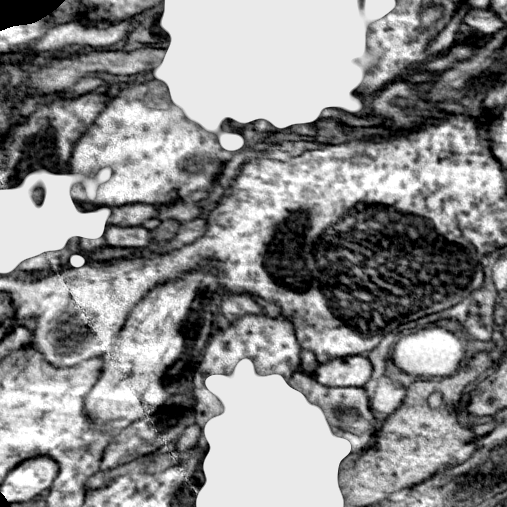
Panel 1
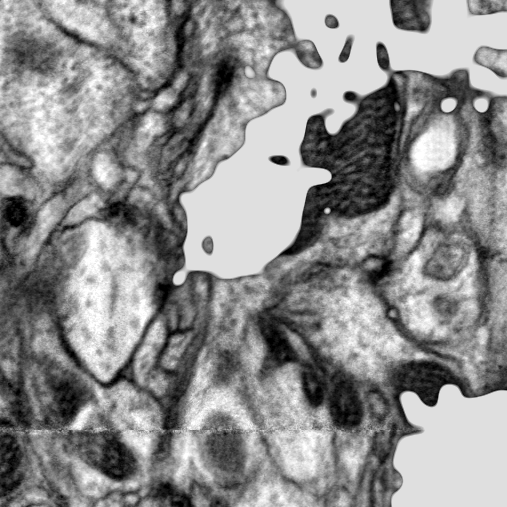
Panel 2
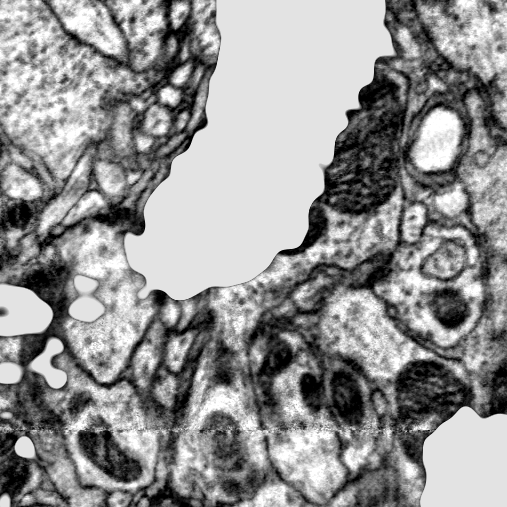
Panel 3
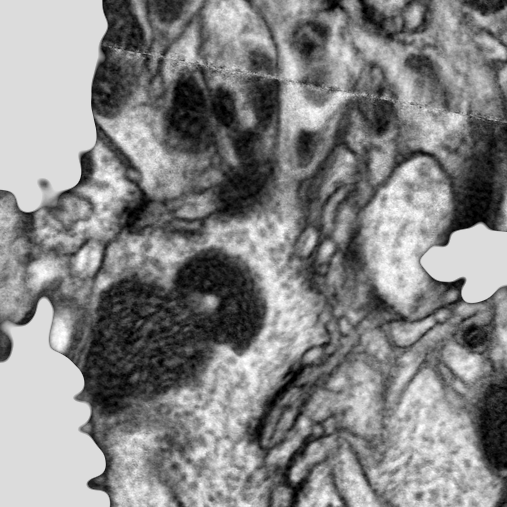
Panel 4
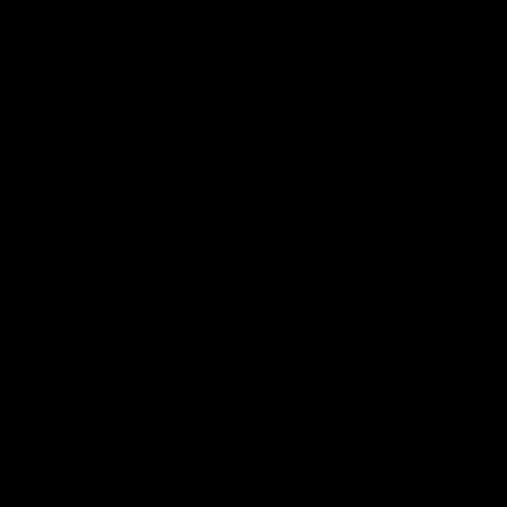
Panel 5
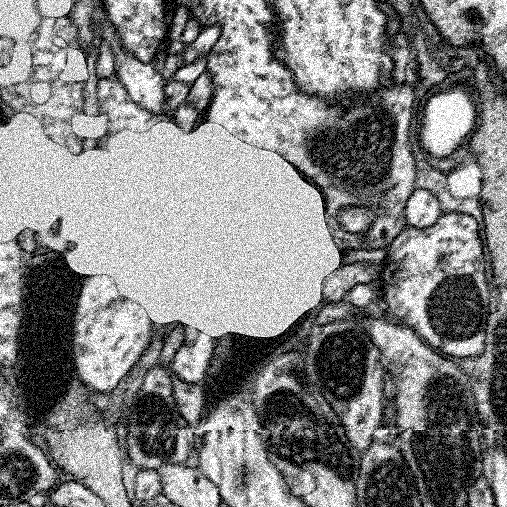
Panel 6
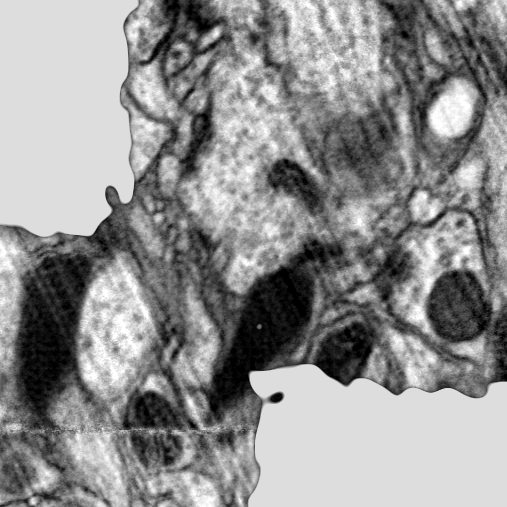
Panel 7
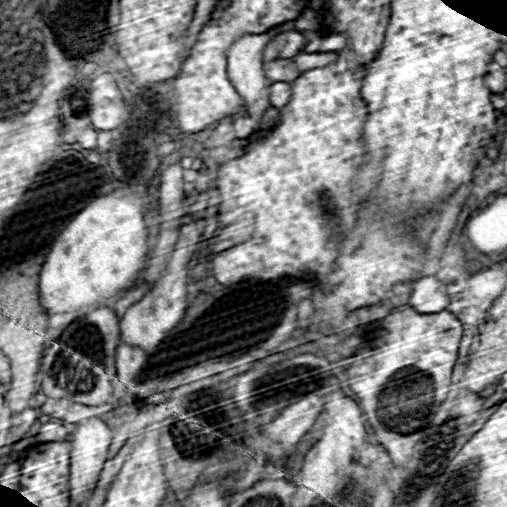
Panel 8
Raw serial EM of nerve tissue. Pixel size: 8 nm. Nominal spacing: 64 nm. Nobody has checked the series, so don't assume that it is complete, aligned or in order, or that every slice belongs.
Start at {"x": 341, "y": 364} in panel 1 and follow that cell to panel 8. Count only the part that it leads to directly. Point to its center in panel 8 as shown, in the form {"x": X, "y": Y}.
{"x": 429, "y": 295}

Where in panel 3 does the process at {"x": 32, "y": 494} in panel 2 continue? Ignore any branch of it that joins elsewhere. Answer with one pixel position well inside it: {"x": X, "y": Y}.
{"x": 48, "y": 498}

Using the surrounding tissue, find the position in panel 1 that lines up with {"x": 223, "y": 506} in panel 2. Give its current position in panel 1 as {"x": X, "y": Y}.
{"x": 23, "y": 362}

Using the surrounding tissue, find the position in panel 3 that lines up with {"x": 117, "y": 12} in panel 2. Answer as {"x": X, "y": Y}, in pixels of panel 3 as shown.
{"x": 117, "y": 12}

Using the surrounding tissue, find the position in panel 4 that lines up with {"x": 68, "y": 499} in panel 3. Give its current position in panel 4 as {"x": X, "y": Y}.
{"x": 482, "y": 47}

